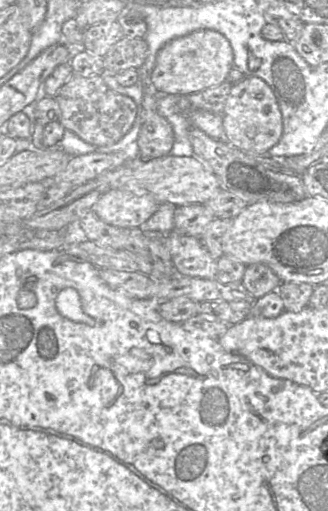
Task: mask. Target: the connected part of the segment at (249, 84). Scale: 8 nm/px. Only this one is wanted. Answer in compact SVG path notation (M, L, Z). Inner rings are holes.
M244 77L232 86L222 113L222 124L226 142L255 156L267 154L283 133L282 114L275 94L258 77Z

